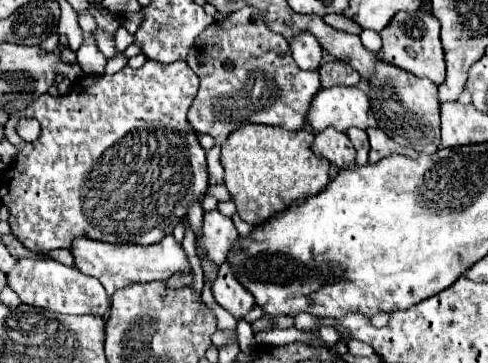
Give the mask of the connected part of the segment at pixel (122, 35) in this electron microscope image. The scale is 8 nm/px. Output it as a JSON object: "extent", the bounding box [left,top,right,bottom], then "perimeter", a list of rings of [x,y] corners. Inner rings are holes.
{"extent":[115,26,135,52],"perimeter":[[[119,26],[119,30],[115,32],[115,44],[117,44],[117,50],[123,52],[129,44],[133,44],[133,40],[135,40],[133,34],[129,34],[123,26]]]}

